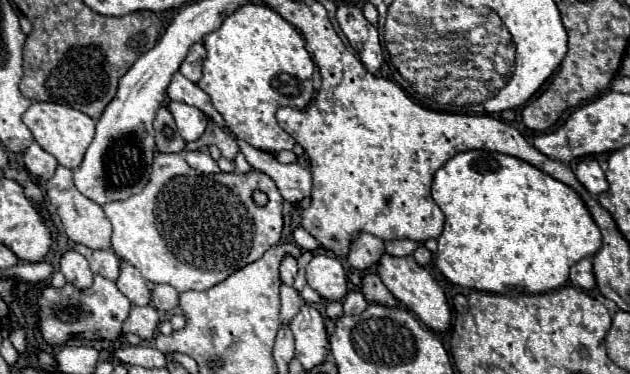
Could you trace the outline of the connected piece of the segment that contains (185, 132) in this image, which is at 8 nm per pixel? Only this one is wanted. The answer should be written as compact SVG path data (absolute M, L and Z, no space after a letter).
M169 102L169 110L185 142L191 142L203 136L207 128L207 116L199 108L183 104L183 102Z

